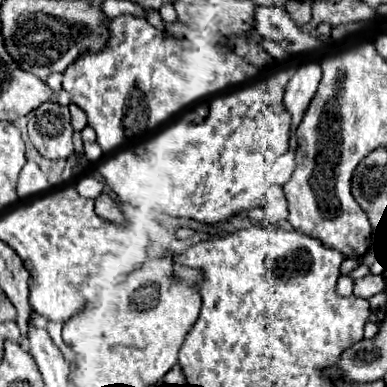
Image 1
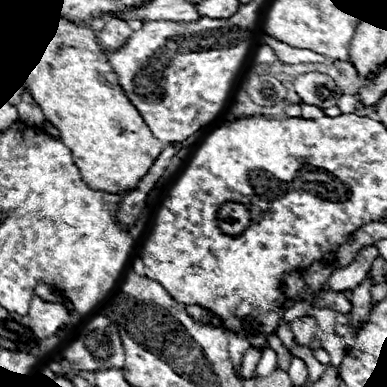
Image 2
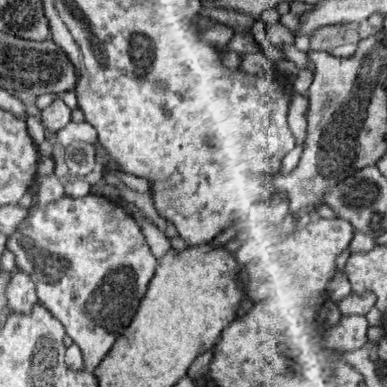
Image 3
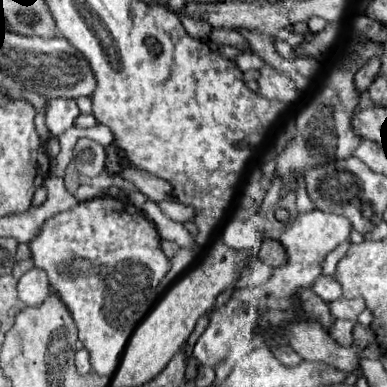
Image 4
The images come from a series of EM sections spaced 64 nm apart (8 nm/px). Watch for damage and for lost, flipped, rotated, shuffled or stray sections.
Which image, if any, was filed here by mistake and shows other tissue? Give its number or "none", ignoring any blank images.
none

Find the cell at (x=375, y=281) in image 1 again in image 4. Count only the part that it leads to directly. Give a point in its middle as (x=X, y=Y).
(x=343, y=310)

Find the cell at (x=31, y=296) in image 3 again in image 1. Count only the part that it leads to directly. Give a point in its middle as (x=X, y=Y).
(x=52, y=366)

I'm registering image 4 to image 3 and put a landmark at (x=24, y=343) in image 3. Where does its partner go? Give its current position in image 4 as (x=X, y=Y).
(x=37, y=346)

